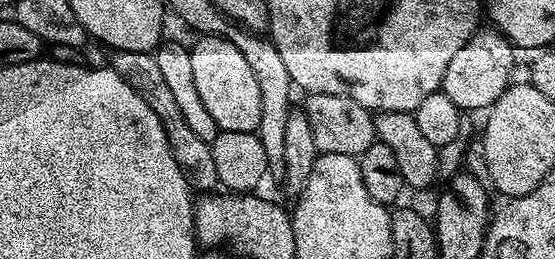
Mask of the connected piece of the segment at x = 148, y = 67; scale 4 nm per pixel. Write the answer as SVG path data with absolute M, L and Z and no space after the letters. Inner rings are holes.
M118 50L111 53L112 60L110 66L136 88L138 95L146 104L152 108L156 116L161 120L161 126L165 130L166 139L169 140L170 150L173 152L175 160L181 164L186 177L189 178L191 187L199 193L206 194L215 191L219 185L219 177L216 173L216 164L213 163L210 143L200 140L192 128L183 118L183 113L176 105L172 92L169 91L168 84L165 83L164 76L161 75L160 66L156 63L154 54L150 52L128 52L127 50Z

